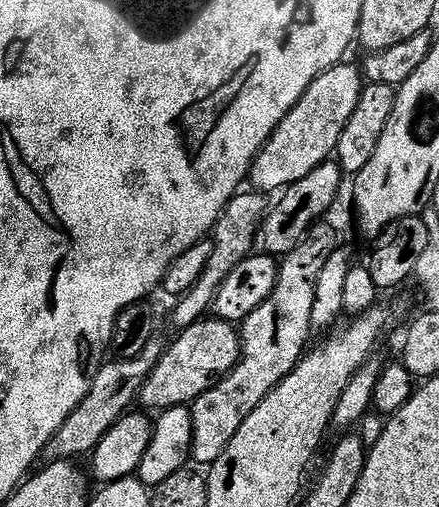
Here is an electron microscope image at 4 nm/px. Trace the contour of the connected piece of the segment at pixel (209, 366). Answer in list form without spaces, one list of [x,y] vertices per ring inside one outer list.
[[[213,316],[191,322],[194,323],[166,351],[161,351],[157,364],[142,379],[140,406],[142,402],[143,411],[161,412],[168,408],[193,404],[238,363],[238,358],[242,355],[242,339],[235,323]]]

